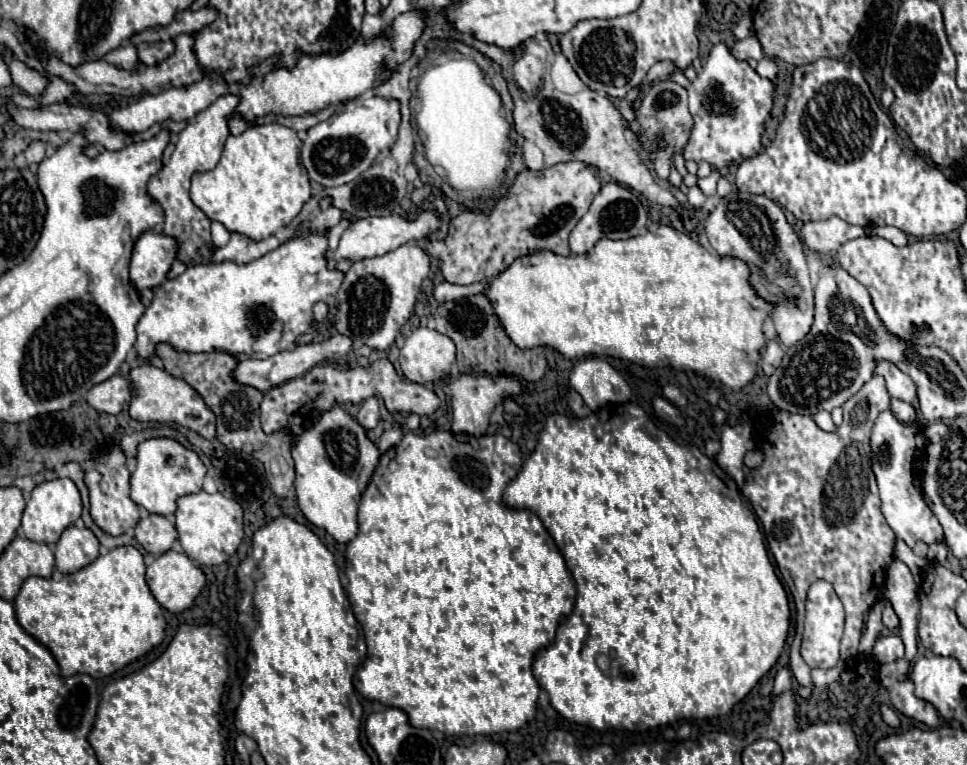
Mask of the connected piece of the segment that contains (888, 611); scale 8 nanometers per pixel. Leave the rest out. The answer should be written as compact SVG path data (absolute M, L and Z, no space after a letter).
M883 598L883 602L885 602L883 624L885 624L889 630L897 630L897 626L899 626L899 618L897 618L897 614L895 614L895 610L893 610L893 606L891 606L891 602L889 602L887 598Z

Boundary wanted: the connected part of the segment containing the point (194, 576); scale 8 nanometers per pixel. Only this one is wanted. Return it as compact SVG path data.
M167 550L147 566L145 580L157 602L169 612L183 612L205 586L205 574L183 552Z

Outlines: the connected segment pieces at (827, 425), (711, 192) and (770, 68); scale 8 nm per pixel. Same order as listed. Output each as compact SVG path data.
M825 410L817 412L817 414L815 414L815 420L817 420L817 426L819 426L821 430L825 430L825 432L833 432L835 424L833 424L833 420L831 420L831 414L829 414L829 412L825 412Z
M713 169L712 174L706 178L699 178L697 186L701 189L705 196L714 196L717 193L717 182L721 178L721 174L717 169Z
M763 58L763 60L759 60L759 64L757 64L757 74L759 76L765 76L765 78L769 78L769 80L775 80L775 76L777 76L777 64L773 62L773 58Z

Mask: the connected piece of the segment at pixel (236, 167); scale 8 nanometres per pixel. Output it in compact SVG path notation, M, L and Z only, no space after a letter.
M277 122L253 124L237 136L229 134L217 168L203 174L197 172L191 178L193 204L199 206L211 220L221 222L229 232L239 232L253 240L263 240L267 236L273 236L277 230L285 228L301 212L303 204L309 198L311 198L311 184L307 172L299 164L297 132Z

